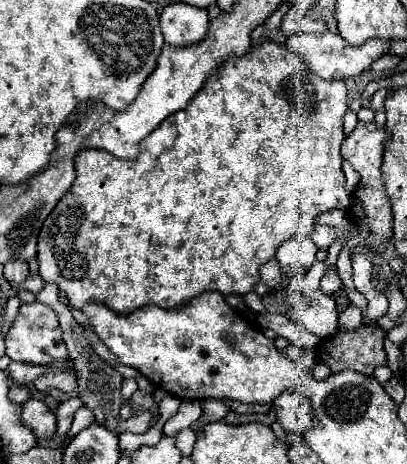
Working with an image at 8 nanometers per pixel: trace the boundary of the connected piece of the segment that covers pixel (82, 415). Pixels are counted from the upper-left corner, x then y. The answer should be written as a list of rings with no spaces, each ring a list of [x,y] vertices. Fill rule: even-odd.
[[[86,406],[80,407],[74,415],[72,426],[70,428],[70,433],[67,433],[66,439],[60,446],[63,446],[68,443],[68,440],[71,436],[78,434],[82,429],[85,429],[95,421],[95,417]]]

